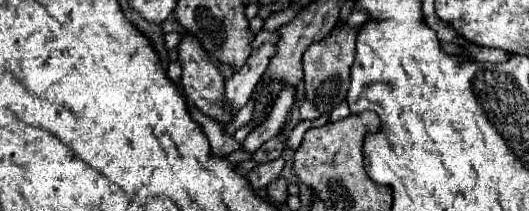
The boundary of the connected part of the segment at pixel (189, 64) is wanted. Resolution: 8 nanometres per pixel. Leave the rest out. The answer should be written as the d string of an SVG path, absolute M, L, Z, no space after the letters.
M186 34L178 46L178 60L182 64L182 86L184 86L184 94L186 98L208 118L220 122L220 124L230 124L234 114L228 108L228 102L224 98L224 76L220 74L218 66L210 60L210 56L204 52L204 48L200 46L200 42L196 42L196 38L192 38L190 34Z

